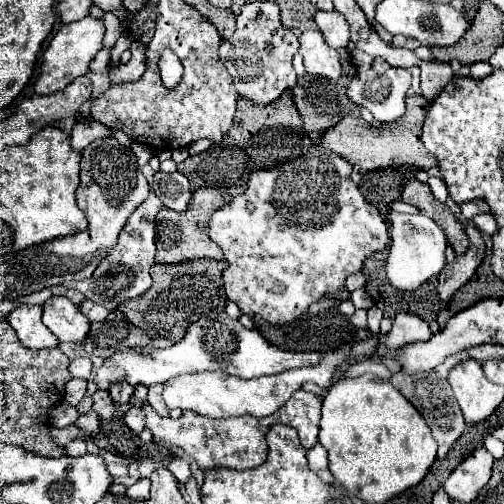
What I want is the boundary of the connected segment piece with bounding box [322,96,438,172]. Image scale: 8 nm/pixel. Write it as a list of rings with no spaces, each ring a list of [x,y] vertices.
[[[412,96],[412,98],[406,98],[406,114],[396,120],[396,122],[390,122],[390,124],[366,124],[362,118],[352,118],[352,116],[346,116],[342,122],[338,122],[338,126],[330,128],[324,138],[322,138],[322,144],[336,152],[338,156],[346,158],[350,164],[358,164],[362,168],[362,172],[368,172],[368,170],[376,170],[376,168],[388,168],[388,166],[402,166],[402,164],[408,164],[408,166],[416,166],[416,168],[424,168],[424,170],[430,170],[432,166],[438,166],[434,154],[426,152],[422,140],[420,140],[420,134],[422,134],[422,124],[424,124],[424,118],[428,114],[428,106],[430,106],[430,100],[426,100],[424,96]]]

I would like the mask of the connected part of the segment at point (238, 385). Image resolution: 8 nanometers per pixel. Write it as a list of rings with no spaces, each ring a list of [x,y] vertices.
[[[344,344],[340,350],[330,352],[322,358],[318,366],[308,366],[308,368],[296,368],[296,370],[286,370],[274,376],[258,376],[258,378],[238,378],[230,376],[222,370],[204,370],[204,372],[190,372],[190,374],[180,374],[162,384],[162,398],[168,408],[182,408],[182,410],[194,410],[198,414],[204,414],[208,418],[234,418],[242,414],[254,414],[258,418],[274,414],[294,390],[298,390],[304,382],[312,382],[323,388],[332,386],[332,370],[336,370],[340,364],[344,364],[348,358],[348,344]]]

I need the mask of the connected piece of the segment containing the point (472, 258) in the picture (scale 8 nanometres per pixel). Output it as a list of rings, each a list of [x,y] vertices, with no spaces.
[[[472,224],[466,226],[466,234],[470,238],[468,252],[458,256],[456,264],[446,266],[446,270],[442,270],[442,274],[438,278],[440,280],[438,282],[438,294],[444,302],[448,302],[452,298],[452,294],[474,276],[476,268],[482,264],[482,258],[484,258],[482,234]]]

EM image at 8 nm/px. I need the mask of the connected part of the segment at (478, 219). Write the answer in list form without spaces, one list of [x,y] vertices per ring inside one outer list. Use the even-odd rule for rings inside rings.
[[[492,212],[474,216],[474,218],[472,218],[472,224],[474,224],[480,232],[484,232],[484,234],[488,234],[488,236],[492,236],[492,234],[496,232],[496,216],[494,216]]]

